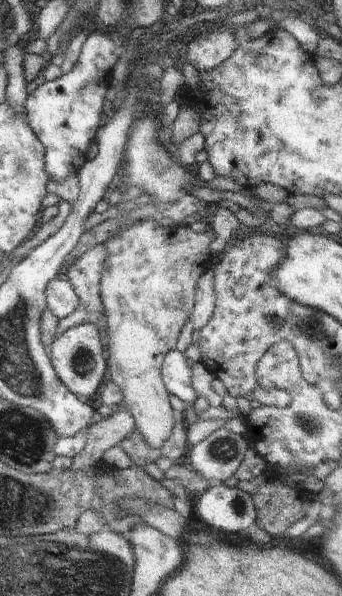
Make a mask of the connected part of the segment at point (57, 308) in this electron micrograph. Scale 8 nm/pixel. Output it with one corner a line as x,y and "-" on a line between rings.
56,277
46,288
46,304
47,312
60,320
73,313
80,301
68,280
65,277

